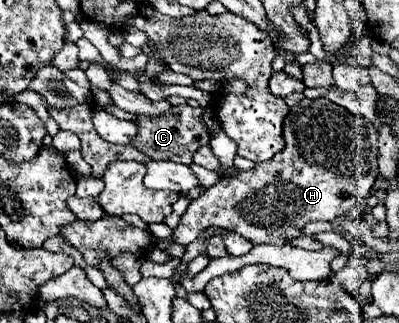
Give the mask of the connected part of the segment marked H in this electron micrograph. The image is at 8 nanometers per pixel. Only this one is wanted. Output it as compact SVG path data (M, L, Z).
M303 98L293 106L283 122L283 140L285 148L273 156L273 160L255 164L253 170L237 170L229 176L221 176L217 184L207 188L199 198L195 198L187 212L181 216L179 226L173 230L173 236L179 244L193 242L203 228L219 226L233 228L253 244L291 244L291 240L303 234L305 224L313 220L335 220L337 216L353 210L365 196L369 196L371 186L377 178L379 168L379 132L377 126L361 116L353 116L347 108L341 108L327 98Z

